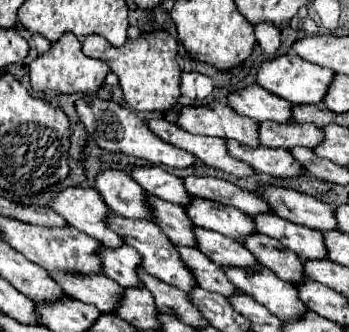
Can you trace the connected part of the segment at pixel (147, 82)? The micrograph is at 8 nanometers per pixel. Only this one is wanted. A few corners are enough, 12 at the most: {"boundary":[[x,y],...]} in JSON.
{"boundary":[[168,32],[122,48],[102,36],[82,52],[106,60],[132,110],[166,112],[180,98],[178,44]]}

